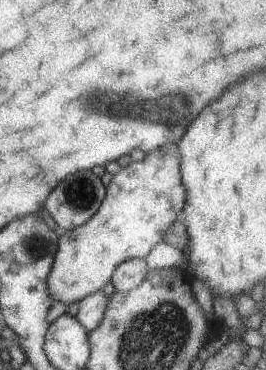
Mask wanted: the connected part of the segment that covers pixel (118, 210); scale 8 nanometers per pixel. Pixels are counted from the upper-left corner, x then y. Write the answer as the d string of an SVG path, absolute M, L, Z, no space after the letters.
M174 147L150 153L144 161L130 163L113 176L98 212L81 227L59 239L47 278L50 298L65 306L79 304L112 280L115 268L131 258L146 258L181 215L185 186L181 183L179 155Z

